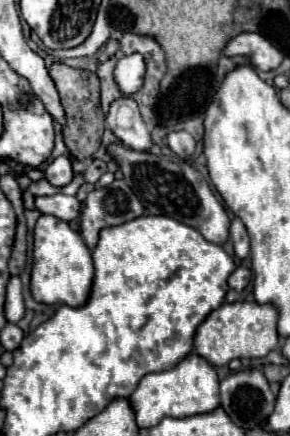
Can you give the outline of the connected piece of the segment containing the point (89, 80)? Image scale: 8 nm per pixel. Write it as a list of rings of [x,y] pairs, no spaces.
[[[53,64],[49,68],[49,74],[59,90],[61,104],[65,110],[65,126],[63,126],[63,140],[65,146],[69,148],[71,156],[77,160],[91,158],[99,146],[101,146],[101,136],[105,130],[105,114],[99,104],[99,80],[93,72],[87,70],[77,70],[65,64]]]

